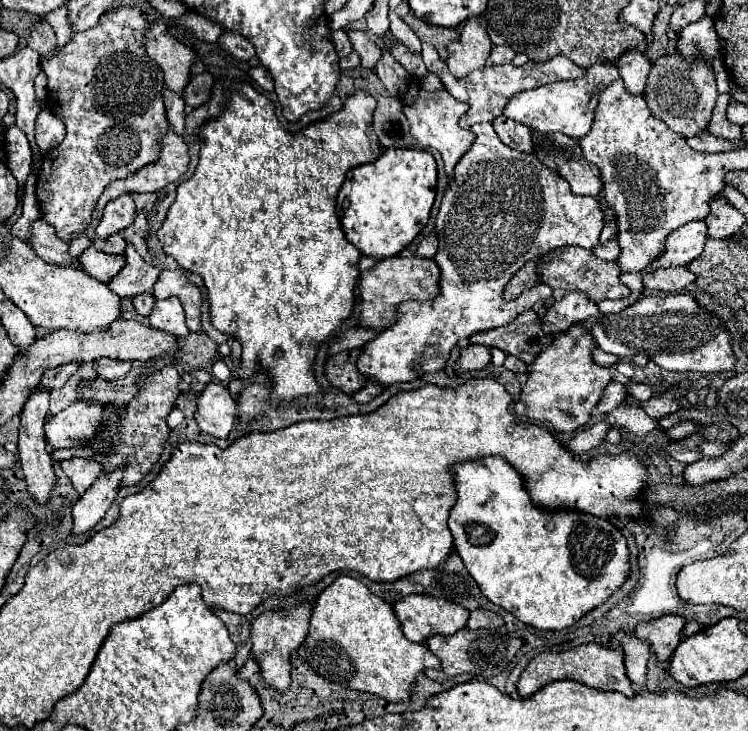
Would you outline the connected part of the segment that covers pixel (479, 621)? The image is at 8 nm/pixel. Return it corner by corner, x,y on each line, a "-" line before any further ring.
471,610
469,618
467,618
467,628
477,630
477,628
501,628
503,626
503,618
491,610

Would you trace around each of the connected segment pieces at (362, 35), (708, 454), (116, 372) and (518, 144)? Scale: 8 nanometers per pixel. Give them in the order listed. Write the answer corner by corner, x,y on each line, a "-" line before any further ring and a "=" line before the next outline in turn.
349,30
347,34
353,44
353,50
361,56
361,64
365,68
375,68
377,60
381,58
381,48
377,46
377,42
371,40
369,34
363,30
=
705,440
699,444
699,452
703,458
717,458
721,454
725,454
729,450
731,442
711,442
711,440
=
99,358
95,362
95,376
101,378
101,380
109,380
109,382
129,374
129,370
131,370
131,362
123,362
123,360
=
499,116
493,120
493,128
497,132
497,136
501,138
501,142
505,142
509,148
521,150
521,152
533,152
533,144
531,144
531,130
511,118

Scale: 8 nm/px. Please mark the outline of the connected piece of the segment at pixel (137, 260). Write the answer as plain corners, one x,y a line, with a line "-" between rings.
127,244
127,250
125,250
125,258
127,258
127,264
123,266
123,270
109,282
109,288
121,296
121,298
133,298
141,292
153,292
153,284
159,280
159,274
161,270
147,264
139,254
137,250
133,248
133,244

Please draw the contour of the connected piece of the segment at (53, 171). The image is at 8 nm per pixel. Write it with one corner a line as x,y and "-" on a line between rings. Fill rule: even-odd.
117,6
101,16
99,26
73,34
71,42
41,66
47,74
47,108
65,124
67,136
57,148
43,156
41,170
37,172
37,202
43,220
47,220
57,230
57,236
65,238
65,242
71,240
73,230
87,230
97,200
109,182
125,178
159,158
161,138
167,130
161,98
165,84
161,70
145,52
143,30
147,26
149,22
143,10

